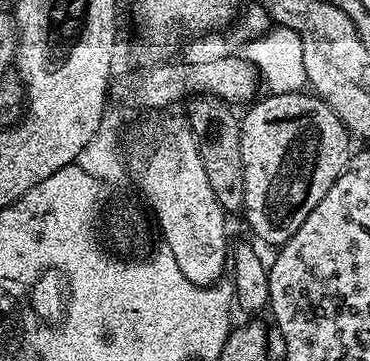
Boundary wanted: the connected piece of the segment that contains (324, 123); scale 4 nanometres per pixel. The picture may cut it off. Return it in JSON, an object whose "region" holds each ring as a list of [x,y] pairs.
{"region":[[[274,91],[273,96],[262,95],[240,117],[241,145],[239,154],[243,156],[243,190],[245,191],[245,207],[243,217],[249,228],[265,244],[280,246],[287,243],[291,234],[303,226],[307,214],[319,206],[323,194],[331,190],[331,186],[339,178],[339,174],[348,164],[351,155],[349,140],[351,134],[343,126],[343,122],[327,107],[325,101],[316,94],[304,96],[304,91]]]}

